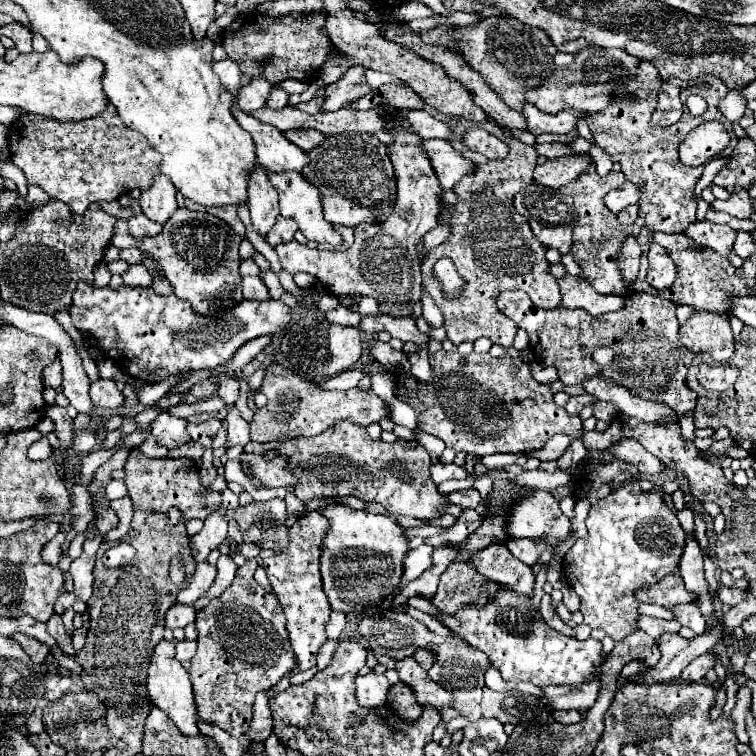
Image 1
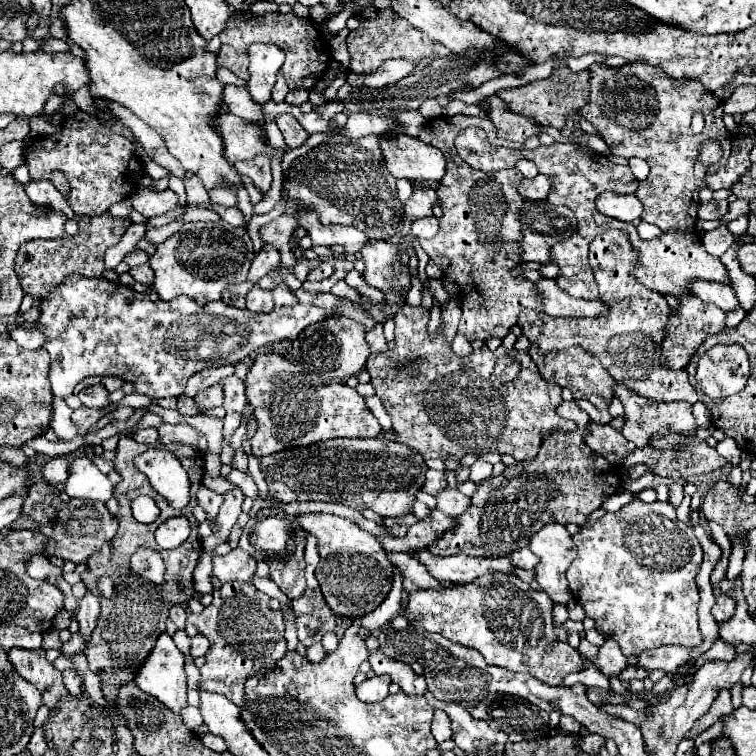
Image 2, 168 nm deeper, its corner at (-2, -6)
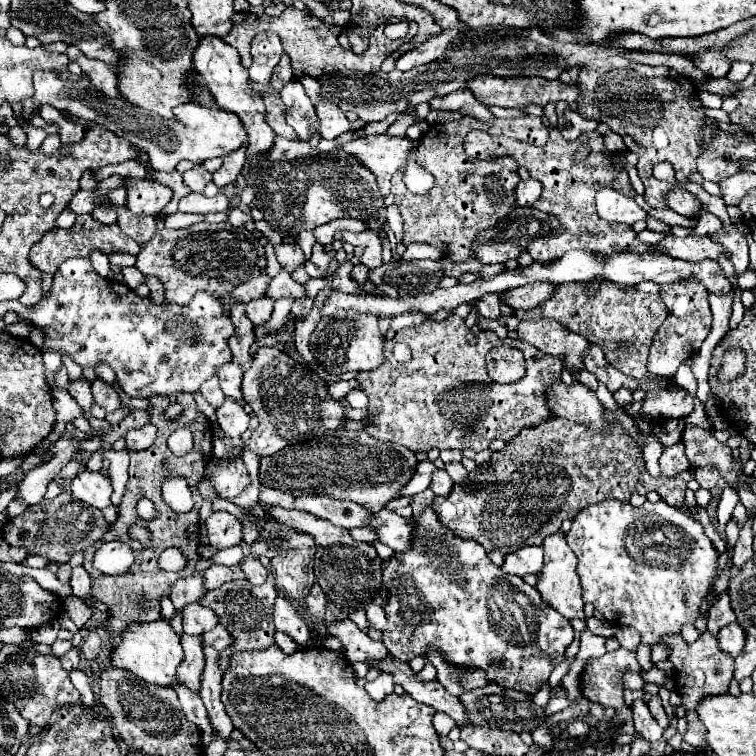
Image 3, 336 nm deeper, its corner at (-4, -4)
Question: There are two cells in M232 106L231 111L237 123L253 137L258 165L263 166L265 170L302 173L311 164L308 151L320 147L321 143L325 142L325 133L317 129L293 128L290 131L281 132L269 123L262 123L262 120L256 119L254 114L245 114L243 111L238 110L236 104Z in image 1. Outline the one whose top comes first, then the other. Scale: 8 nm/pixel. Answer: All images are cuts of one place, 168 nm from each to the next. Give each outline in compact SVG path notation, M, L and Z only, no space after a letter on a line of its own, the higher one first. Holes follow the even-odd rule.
M236 104L232 106L231 111L237 123L253 137L258 165L273 172L302 173L311 164L308 151L289 142L284 132L269 123L262 123L254 114L243 113Z
M293 128L284 132L289 142L294 143L303 151L311 151L315 147L320 147L325 142L325 133L317 129Z

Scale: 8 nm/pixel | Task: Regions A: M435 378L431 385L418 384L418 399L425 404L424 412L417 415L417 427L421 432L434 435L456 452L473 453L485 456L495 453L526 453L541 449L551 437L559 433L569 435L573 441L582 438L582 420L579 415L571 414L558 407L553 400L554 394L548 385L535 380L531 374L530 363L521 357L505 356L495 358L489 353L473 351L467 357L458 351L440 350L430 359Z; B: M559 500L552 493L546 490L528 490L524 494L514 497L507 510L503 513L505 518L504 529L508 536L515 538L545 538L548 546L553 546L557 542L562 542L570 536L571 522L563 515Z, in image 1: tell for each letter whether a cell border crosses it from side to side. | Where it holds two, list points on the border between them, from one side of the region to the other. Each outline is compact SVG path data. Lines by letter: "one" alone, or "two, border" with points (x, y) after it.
A: one
B: one

